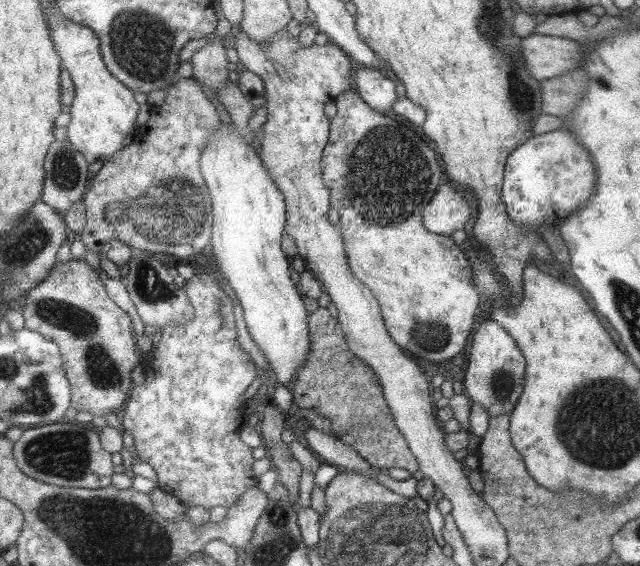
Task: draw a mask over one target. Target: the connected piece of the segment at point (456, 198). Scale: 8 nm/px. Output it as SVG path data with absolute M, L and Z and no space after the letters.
M441 182L439 190L435 190L435 198L431 198L423 210L423 226L433 234L449 237L463 229L471 216L471 208L473 206L455 188Z

